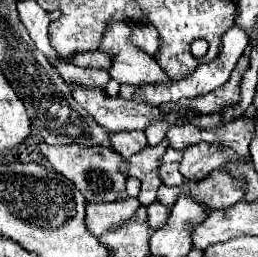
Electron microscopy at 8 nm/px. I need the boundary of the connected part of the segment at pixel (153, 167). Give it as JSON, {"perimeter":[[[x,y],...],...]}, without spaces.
{"perimeter":[[[164,138],[158,146],[146,146],[142,152],[128,158],[122,166],[122,172],[126,172],[128,176],[136,176],[142,182],[138,200],[144,206],[156,200],[158,186],[162,186],[162,178],[158,178],[158,168],[166,148],[168,148],[168,138]]]}

